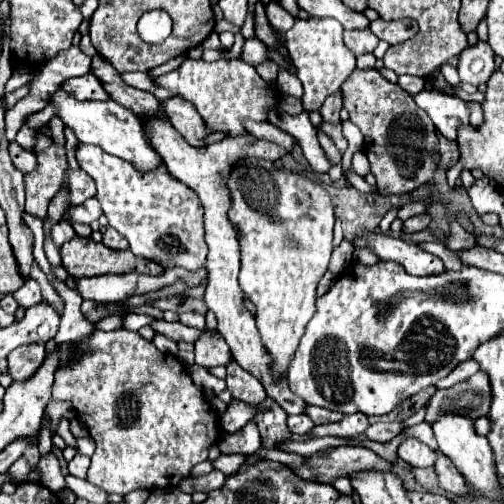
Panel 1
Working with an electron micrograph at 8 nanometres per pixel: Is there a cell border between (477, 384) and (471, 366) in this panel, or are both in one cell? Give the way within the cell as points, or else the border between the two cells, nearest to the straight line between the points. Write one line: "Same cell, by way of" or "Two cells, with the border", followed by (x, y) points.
Two cells, with the border (435, 390), (453, 387), (462, 381), (466, 381), (466, 379), (469, 379), (480, 370)

